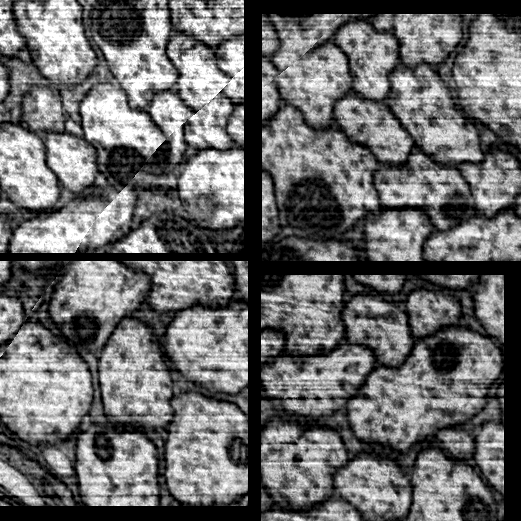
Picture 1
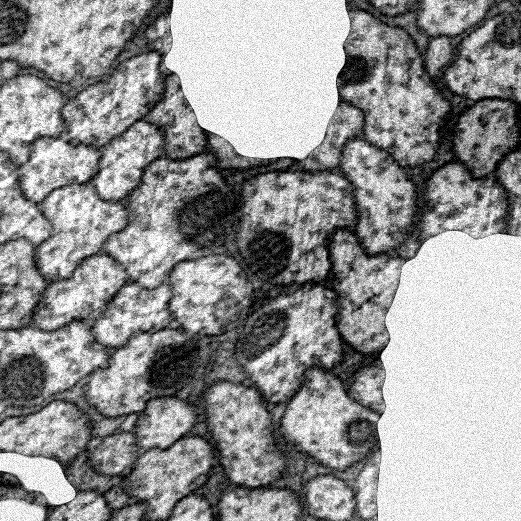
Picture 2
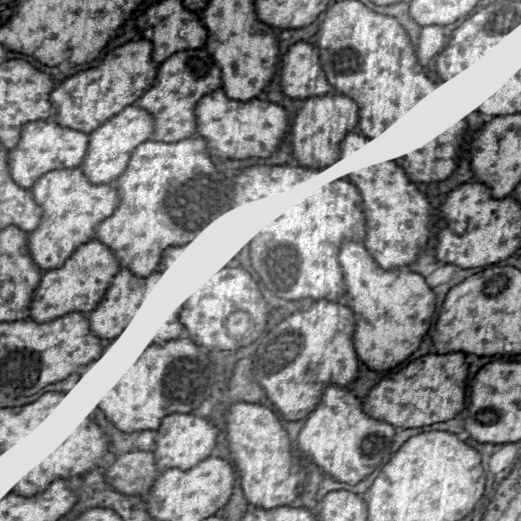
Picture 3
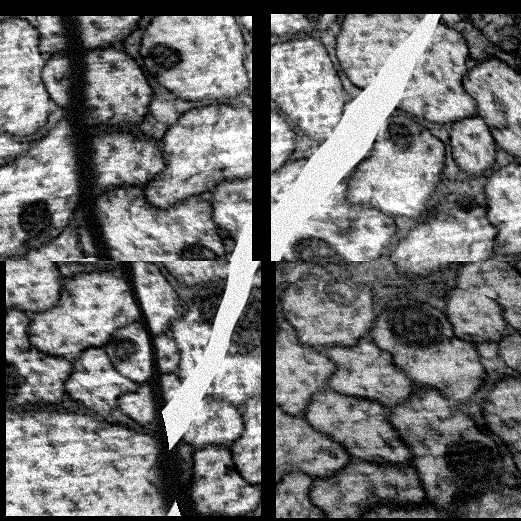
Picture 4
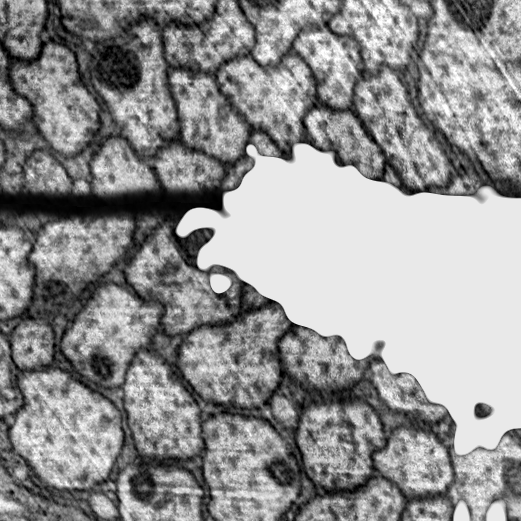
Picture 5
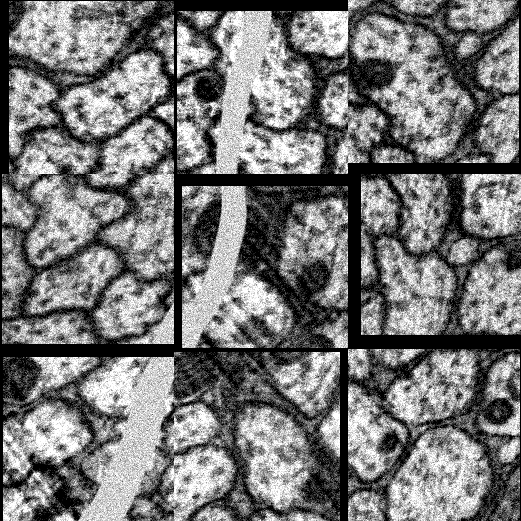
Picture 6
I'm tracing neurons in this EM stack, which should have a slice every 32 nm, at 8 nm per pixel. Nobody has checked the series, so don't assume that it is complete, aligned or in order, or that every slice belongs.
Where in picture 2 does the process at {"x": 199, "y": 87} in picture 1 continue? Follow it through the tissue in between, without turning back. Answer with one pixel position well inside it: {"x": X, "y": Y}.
{"x": 84, "y": 297}

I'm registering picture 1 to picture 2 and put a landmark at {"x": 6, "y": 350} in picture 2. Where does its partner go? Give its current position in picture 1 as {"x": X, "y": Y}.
{"x": 148, "y": 7}

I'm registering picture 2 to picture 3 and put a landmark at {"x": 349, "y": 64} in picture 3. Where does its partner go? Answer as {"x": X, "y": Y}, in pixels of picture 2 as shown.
{"x": 358, "y": 75}

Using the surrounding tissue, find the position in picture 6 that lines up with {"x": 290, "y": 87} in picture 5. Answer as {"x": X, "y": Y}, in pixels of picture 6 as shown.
{"x": 57, "y": 198}

